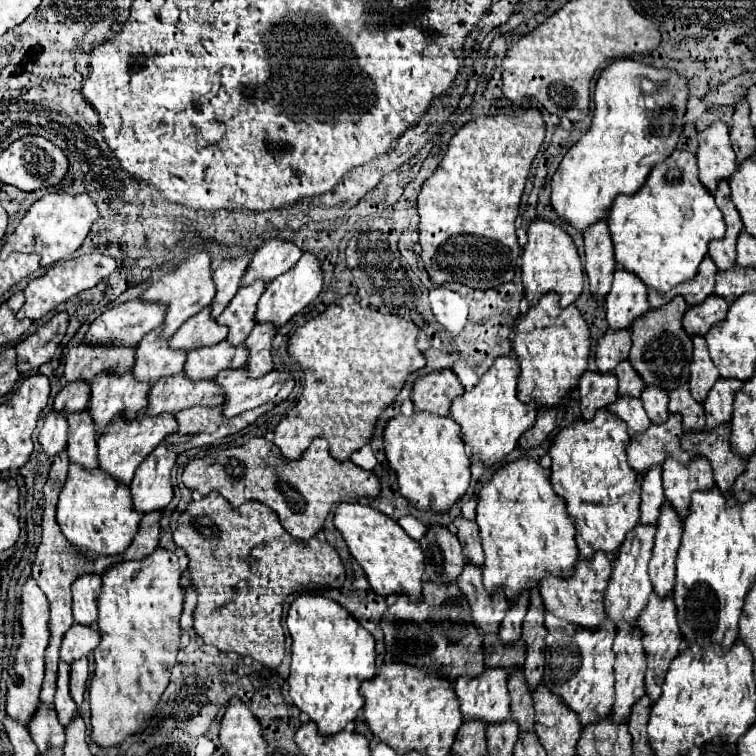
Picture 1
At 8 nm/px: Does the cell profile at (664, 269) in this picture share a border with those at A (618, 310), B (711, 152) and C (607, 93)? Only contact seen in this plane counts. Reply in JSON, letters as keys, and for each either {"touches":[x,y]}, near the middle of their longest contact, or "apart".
{"A":{"touches":[635,276]},"B":{"touches":[700,179]},"C":{"touches":[641,186]}}

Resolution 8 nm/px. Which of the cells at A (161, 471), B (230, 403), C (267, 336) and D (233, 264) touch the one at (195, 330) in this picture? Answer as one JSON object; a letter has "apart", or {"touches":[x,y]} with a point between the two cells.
{"A":"apart","B":"apart","C":"apart","D":{"touches":[211,312]}}

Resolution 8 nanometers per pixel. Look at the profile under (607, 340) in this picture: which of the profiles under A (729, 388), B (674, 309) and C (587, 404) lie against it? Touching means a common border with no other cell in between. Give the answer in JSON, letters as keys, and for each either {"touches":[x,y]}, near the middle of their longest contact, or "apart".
{"A":"apart","B":{"touches":[631,344]},"C":{"touches":[604,373]}}

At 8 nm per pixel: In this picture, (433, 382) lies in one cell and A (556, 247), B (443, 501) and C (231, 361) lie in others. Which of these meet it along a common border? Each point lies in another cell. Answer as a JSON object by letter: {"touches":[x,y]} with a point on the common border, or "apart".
{"A":"apart","B":{"touches":[431,413]},"C":"apart"}

